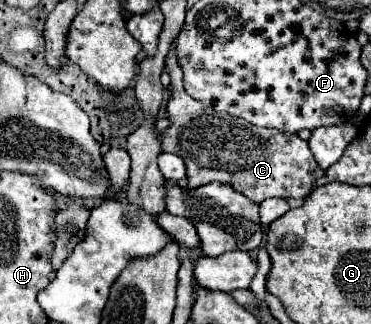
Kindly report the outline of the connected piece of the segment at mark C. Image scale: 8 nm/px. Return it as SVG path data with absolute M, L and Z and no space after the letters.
M175 48L167 56L167 70L171 74L171 100L167 102L167 118L171 126L161 132L163 152L173 152L185 160L189 188L209 182L231 184L237 192L253 202L263 202L273 196L305 200L313 184L323 178L309 144L297 134L281 132L275 128L259 128L229 114L217 114L205 108L199 100L183 90L183 74L175 58Z

